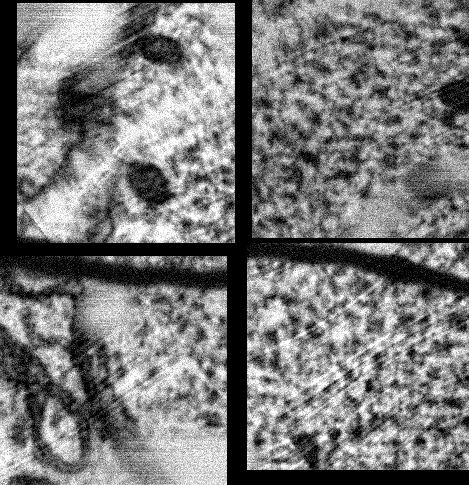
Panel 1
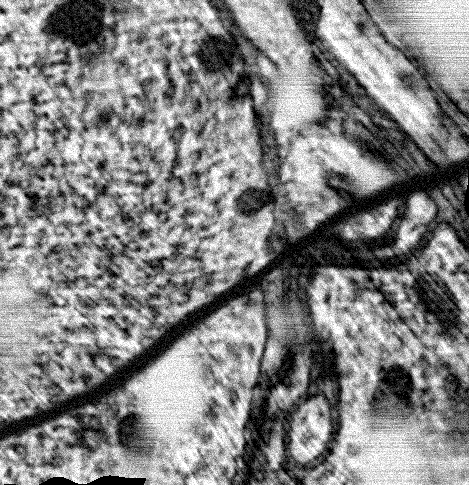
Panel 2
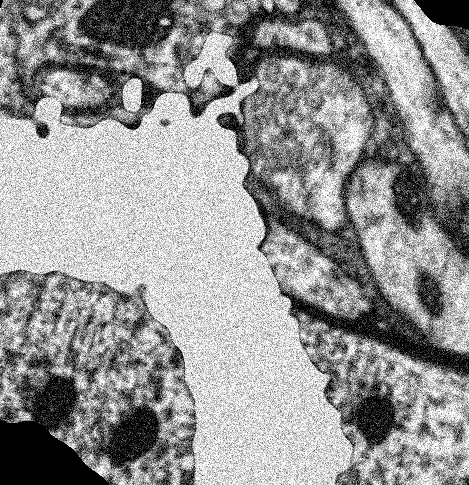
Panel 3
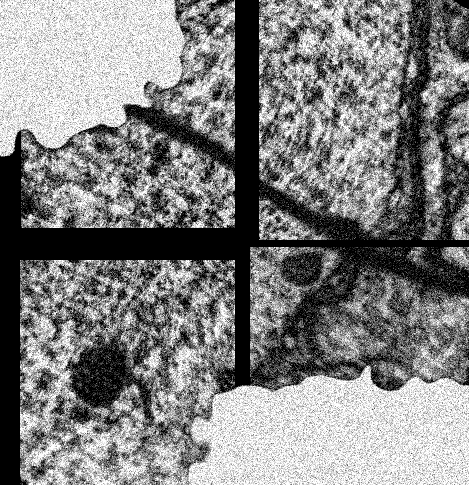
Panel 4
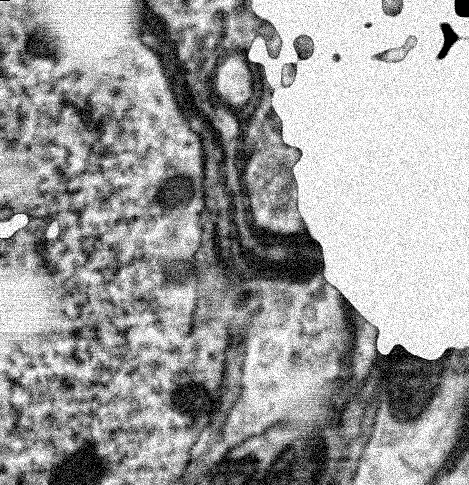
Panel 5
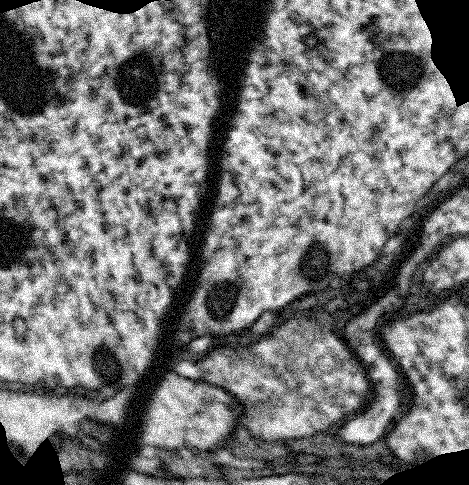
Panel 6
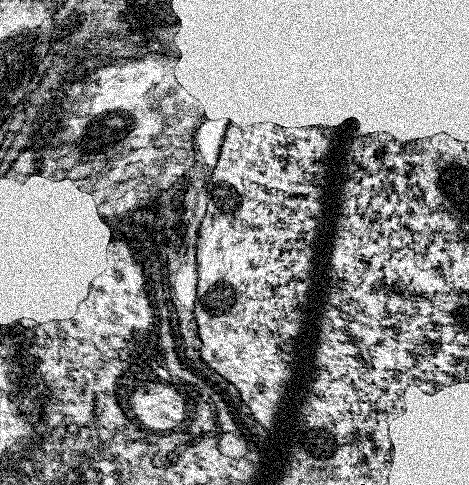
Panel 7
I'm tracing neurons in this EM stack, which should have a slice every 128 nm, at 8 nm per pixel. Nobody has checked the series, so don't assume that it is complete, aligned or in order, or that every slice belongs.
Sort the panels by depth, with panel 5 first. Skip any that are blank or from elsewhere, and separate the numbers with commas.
5, 7, 2, 3, 4, 6, 1

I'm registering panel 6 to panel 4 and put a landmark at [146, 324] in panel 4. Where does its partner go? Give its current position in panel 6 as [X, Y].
[63, 237]

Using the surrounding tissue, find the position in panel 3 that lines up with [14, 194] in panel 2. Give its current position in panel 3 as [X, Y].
[181, 401]

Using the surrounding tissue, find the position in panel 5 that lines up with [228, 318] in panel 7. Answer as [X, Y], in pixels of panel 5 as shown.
[179, 174]

